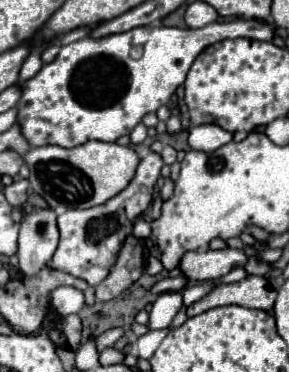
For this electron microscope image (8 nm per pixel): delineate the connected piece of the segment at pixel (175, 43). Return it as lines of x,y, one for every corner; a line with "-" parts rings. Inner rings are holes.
233,19
233,21
215,21
215,23
209,23
201,29
179,29
179,27
165,27
165,25
143,25
143,27
135,27
131,31
125,31
125,33
113,33
113,35
105,35
105,37
85,37
85,39
79,39
75,43
69,43
65,47
61,47
59,55
51,61
51,63
45,63
41,67
41,71
25,81
25,83
19,83
21,87
21,99
19,99
19,113
17,113
17,123
21,127
21,133
23,137
27,139
27,143
31,147
41,147
41,145
59,145
59,147
77,147
77,145
83,145
91,139
97,139
97,141
117,141
121,135
129,135
133,131
133,127
143,119
143,115
151,113
151,111
157,111
161,105
167,105
171,95
175,93
175,89
179,85
183,85
185,81
185,75
191,67
191,63
195,61
195,57
207,49
209,45
217,43
217,41
223,41
223,39
235,39
235,37
247,37
247,39
259,39
259,41
271,41
273,37
273,21
269,19
267,23
259,23
255,19

